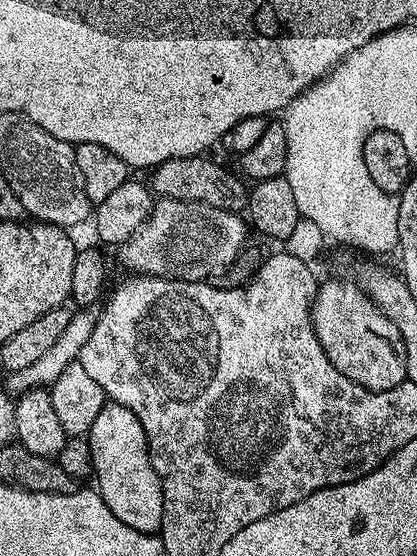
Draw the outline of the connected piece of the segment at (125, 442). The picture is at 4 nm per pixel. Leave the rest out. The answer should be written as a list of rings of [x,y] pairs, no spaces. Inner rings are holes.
[[[108,401],[86,438],[92,454],[94,487],[100,492],[102,501],[106,501],[110,513],[114,513],[122,525],[138,529],[138,533],[157,534],[162,525],[162,485],[150,461],[142,421],[138,421],[130,409]]]

